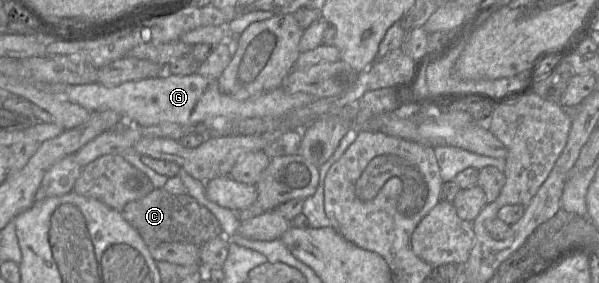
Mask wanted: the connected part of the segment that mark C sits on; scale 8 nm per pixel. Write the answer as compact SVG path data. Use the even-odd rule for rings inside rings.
M155 188L146 196L128 202L121 214L141 235L148 248L154 248L165 242L190 243L199 247L223 235L219 221L208 208L188 194L171 194L163 188Z

